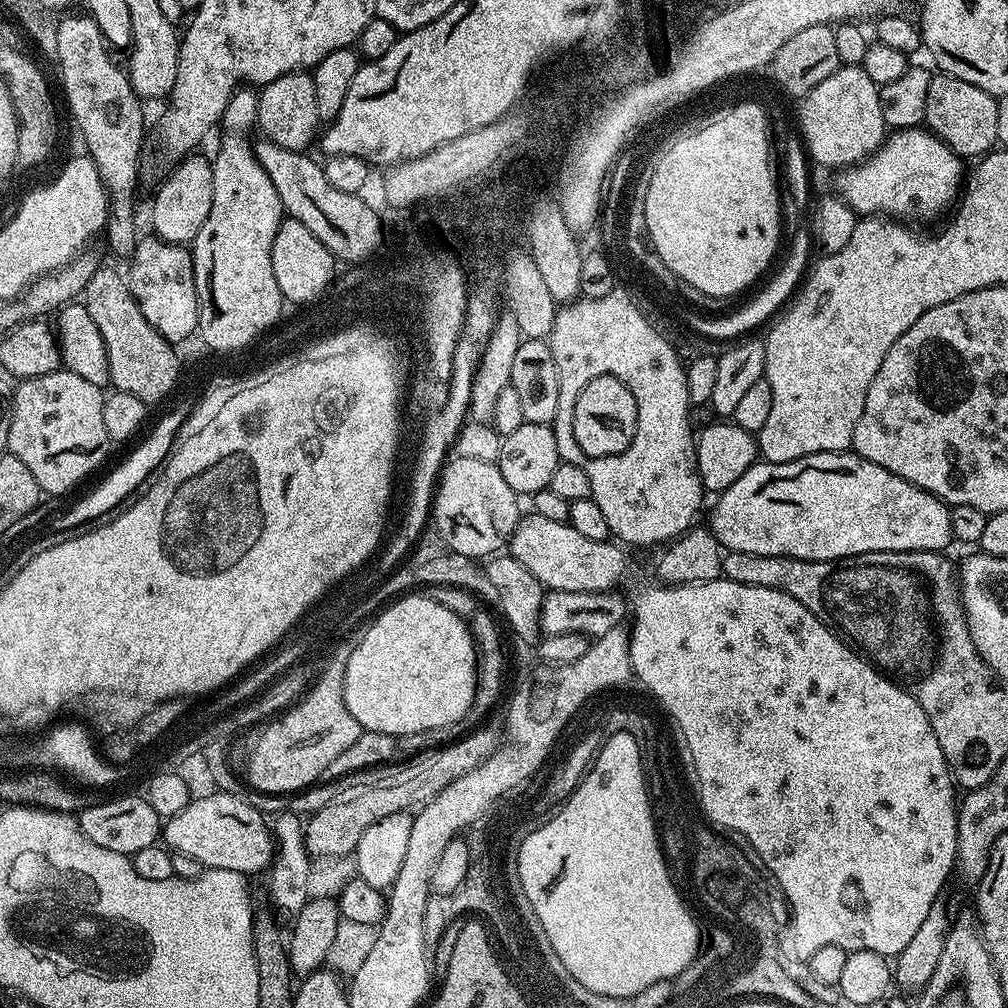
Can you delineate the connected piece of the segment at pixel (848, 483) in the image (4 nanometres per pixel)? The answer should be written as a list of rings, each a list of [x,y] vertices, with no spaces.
[[[819,452],[798,458],[794,462],[782,462],[770,464],[757,462],[751,464],[738,478],[738,482],[731,484],[728,489],[719,493],[716,509],[712,512],[710,529],[728,552],[745,552],[746,554],[758,554],[759,556],[793,556],[803,560],[843,560],[845,556],[861,556],[867,552],[940,552],[947,544],[953,543],[952,531],[950,530],[949,505],[939,500],[934,494],[890,474],[882,466],[878,466],[869,460],[847,452]]]

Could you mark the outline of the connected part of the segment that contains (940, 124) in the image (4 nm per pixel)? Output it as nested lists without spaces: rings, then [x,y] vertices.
[[[933,75],[930,91],[926,94],[924,124],[931,132],[961,158],[979,158],[988,155],[998,144],[998,100],[962,78]]]

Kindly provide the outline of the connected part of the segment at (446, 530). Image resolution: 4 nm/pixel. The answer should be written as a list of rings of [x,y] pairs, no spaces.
[[[453,455],[445,463],[440,471],[440,483],[436,486],[436,499],[432,501],[431,519],[434,521],[434,528],[440,531],[439,539],[447,547],[458,550],[458,554],[466,554],[473,558],[491,557],[499,553],[500,548],[511,541],[516,527],[520,525],[522,511],[518,501],[518,493],[510,486],[506,486],[506,478],[502,478],[499,463],[491,460],[479,460],[478,458],[458,457]]]

